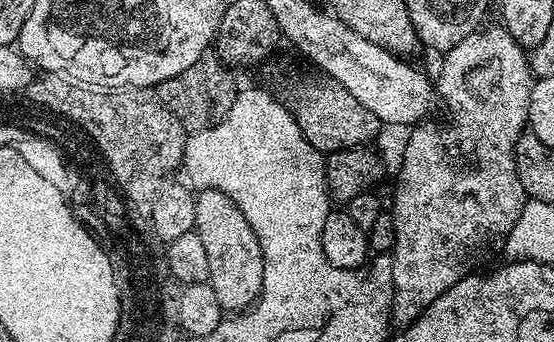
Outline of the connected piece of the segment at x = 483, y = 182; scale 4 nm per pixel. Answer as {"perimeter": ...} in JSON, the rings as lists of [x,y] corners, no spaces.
{"perimeter":[[[503,26],[497,28],[482,27],[480,30],[472,32],[467,38],[463,38],[463,42],[459,42],[459,46],[455,46],[451,51],[444,53],[441,64],[441,73],[435,76],[435,92],[443,103],[449,107],[449,116],[453,119],[453,124],[457,127],[457,132],[461,135],[461,144],[467,151],[473,155],[473,160],[477,165],[474,168],[456,168],[447,157],[441,153],[441,132],[435,125],[430,122],[422,123],[420,126],[414,127],[413,132],[405,140],[405,149],[401,152],[401,169],[397,172],[397,189],[393,192],[393,208],[391,207],[391,215],[395,222],[395,246],[391,253],[393,261],[393,307],[391,309],[391,320],[394,325],[404,326],[413,324],[418,318],[425,313],[427,306],[431,306],[431,302],[435,302],[435,298],[439,298],[439,294],[443,294],[451,286],[455,286],[455,282],[459,282],[463,277],[476,273],[480,264],[485,264],[492,258],[496,252],[500,253],[505,247],[505,240],[509,237],[509,231],[515,226],[515,222],[521,216],[521,211],[527,199],[523,190],[523,182],[519,182],[519,174],[515,166],[515,146],[519,142],[521,133],[526,131],[529,123],[528,104],[531,98],[532,88],[535,77],[531,71],[531,60],[527,55],[526,49],[519,46],[519,42],[515,42],[515,38],[511,38],[509,31]]]}

